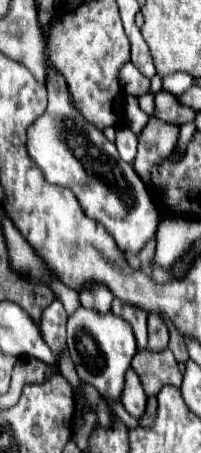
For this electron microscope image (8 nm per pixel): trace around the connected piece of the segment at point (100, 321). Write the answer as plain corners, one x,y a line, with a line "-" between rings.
81,306
69,316
69,322
67,322
67,350
83,382
95,386
101,396
119,400
125,372
129,368
133,354
137,352
135,334
129,322
115,316
113,312
101,314
97,310
89,310

